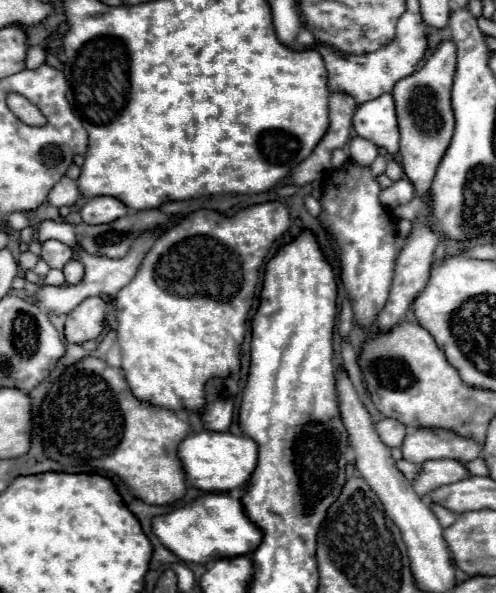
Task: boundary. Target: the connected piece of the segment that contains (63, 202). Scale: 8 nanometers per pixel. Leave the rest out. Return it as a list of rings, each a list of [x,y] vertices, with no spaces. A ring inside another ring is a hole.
[[[64,176],[64,178],[62,178],[60,182],[56,182],[56,186],[50,190],[48,202],[50,202],[52,206],[56,206],[56,208],[62,208],[62,206],[72,206],[72,204],[76,204],[78,196],[80,196],[80,194],[78,194],[76,182]]]

